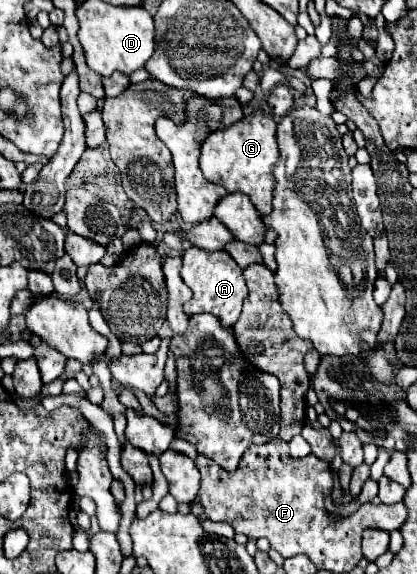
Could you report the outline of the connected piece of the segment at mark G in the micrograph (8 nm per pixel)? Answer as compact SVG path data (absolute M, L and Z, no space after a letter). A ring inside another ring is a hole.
M255 110L251 116L235 122L233 126L211 132L209 138L203 142L199 156L203 176L209 182L221 184L229 192L247 194L259 212L269 214L275 190L273 168L279 160L279 146L275 132L277 122L263 110Z

